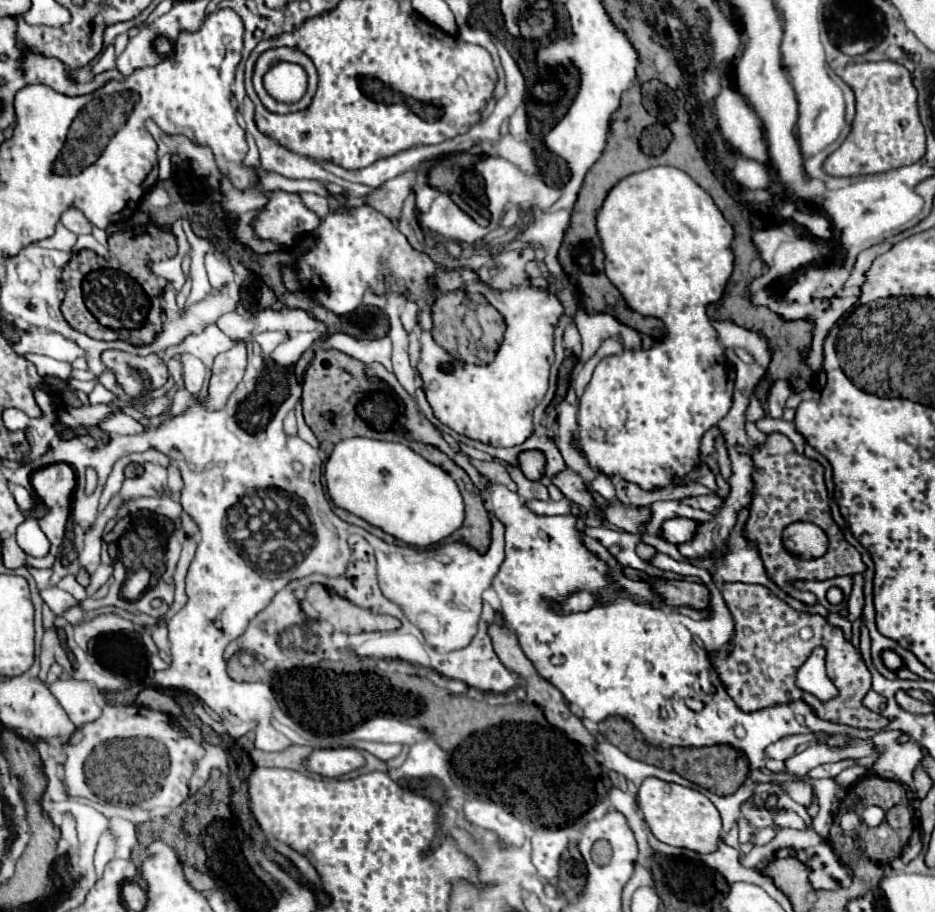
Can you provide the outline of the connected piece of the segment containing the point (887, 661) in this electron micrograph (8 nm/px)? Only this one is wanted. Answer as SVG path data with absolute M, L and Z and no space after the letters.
M892 650L882 652L881 658L883 664L888 666L890 670L898 670L898 668L902 668L902 666L904 666L904 664L902 664L902 658Z

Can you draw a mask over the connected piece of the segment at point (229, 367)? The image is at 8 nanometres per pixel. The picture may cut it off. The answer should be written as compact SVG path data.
M236 342L228 352L216 356L212 366L212 380L208 388L208 408L218 410L226 404L232 390L238 386L246 370L246 344Z

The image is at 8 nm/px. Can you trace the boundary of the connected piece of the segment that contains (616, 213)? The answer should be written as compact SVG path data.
M644 170L638 174L632 174L624 180L620 180L608 194L608 198L604 200L602 212L598 212L598 234L602 236L602 248L606 252L606 276L610 278L610 282L622 292L622 296L626 298L628 306L636 312L640 312L642 316L656 316L660 320L664 320L666 324L666 314L668 314L668 334L664 340L658 340L652 348L648 350L624 350L616 356L606 356L600 360L600 364L594 370L594 376L590 380L590 384L586 386L584 394L580 396L580 406L578 406L578 430L574 436L576 446L580 448L582 456L588 460L588 466L596 472L602 472L606 476L620 476L630 484L640 486L642 490L656 490L656 488L666 488L666 486L678 486L682 484L682 480L688 480L686 474L694 472L700 464L700 440L702 436L716 426L726 412L730 410L732 404L732 394L734 394L734 378L728 374L728 366L724 366L726 362L726 354L724 354L724 346L718 340L718 332L712 326L708 314L706 314L706 304L717 302L723 295L726 282L732 274L734 268L734 254L732 254L732 240L734 240L734 228L730 226L730 222L722 216L722 212L718 210L718 206L714 204L712 196L700 188L686 172L682 170Z

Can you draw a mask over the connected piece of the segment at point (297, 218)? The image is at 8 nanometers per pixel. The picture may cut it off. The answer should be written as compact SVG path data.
M276 192L256 218L254 230L260 238L270 238L280 246L292 246L298 234L312 232L318 224L320 218L302 204L298 194Z

